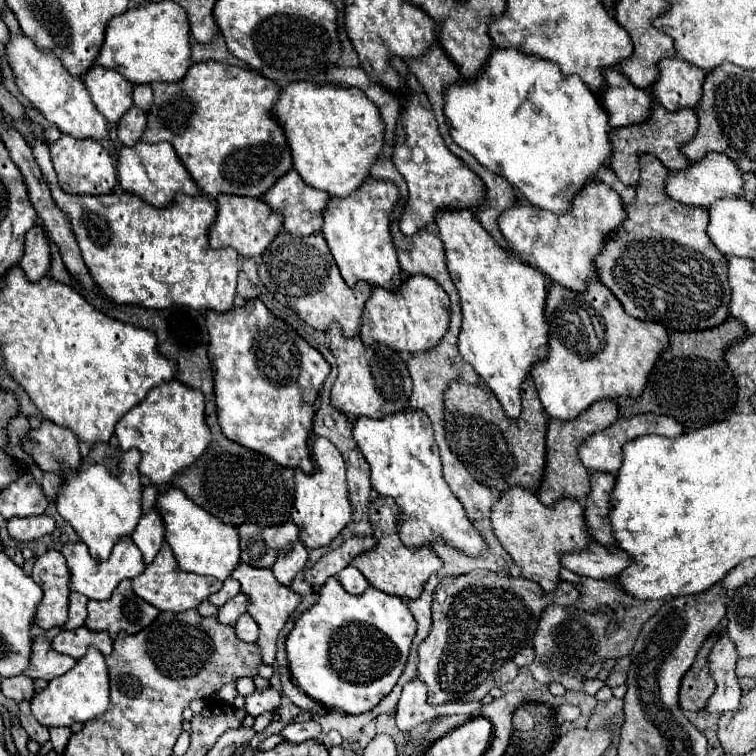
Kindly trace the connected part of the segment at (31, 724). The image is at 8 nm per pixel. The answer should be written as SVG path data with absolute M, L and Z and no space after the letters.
M20 701L18 709L20 709L20 723L26 729L26 733L30 735L30 739L34 739L38 745L44 745L50 739L48 737L48 729L34 719L34 715L30 713L30 703L28 701Z

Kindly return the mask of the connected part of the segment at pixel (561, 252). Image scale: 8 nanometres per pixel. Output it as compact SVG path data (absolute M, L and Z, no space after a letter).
M594 179L588 181L588 185L584 185L584 189L572 199L572 209L568 209L568 213L548 213L526 199L518 199L512 209L500 213L498 227L524 263L540 269L552 281L568 289L584 291L588 279L598 277L592 257L604 249L604 237L616 231L624 217L624 205L618 193L606 183Z

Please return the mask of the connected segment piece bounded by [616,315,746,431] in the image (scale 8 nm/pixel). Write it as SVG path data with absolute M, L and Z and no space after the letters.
M728 317L724 325L708 331L692 333L668 333L670 345L660 353L652 373L648 375L648 385L644 393L636 399L616 399L620 415L630 417L636 413L656 413L668 415L682 423L684 431L708 427L712 423L724 421L734 413L736 407L736 381L726 367L724 353L732 343L742 341L746 335L744 325L736 317Z

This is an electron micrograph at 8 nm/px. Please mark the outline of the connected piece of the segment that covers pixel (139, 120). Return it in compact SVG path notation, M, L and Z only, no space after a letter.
M138 107L128 109L128 113L124 113L124 117L118 121L118 139L130 147L140 139L144 129L146 129L146 113Z

